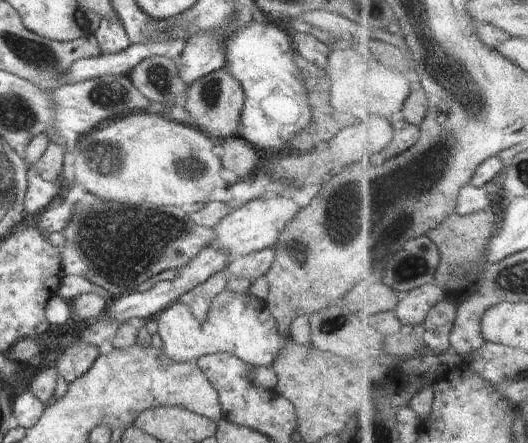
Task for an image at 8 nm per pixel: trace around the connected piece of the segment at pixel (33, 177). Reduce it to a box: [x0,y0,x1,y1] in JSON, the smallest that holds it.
[24,169,59,214]

